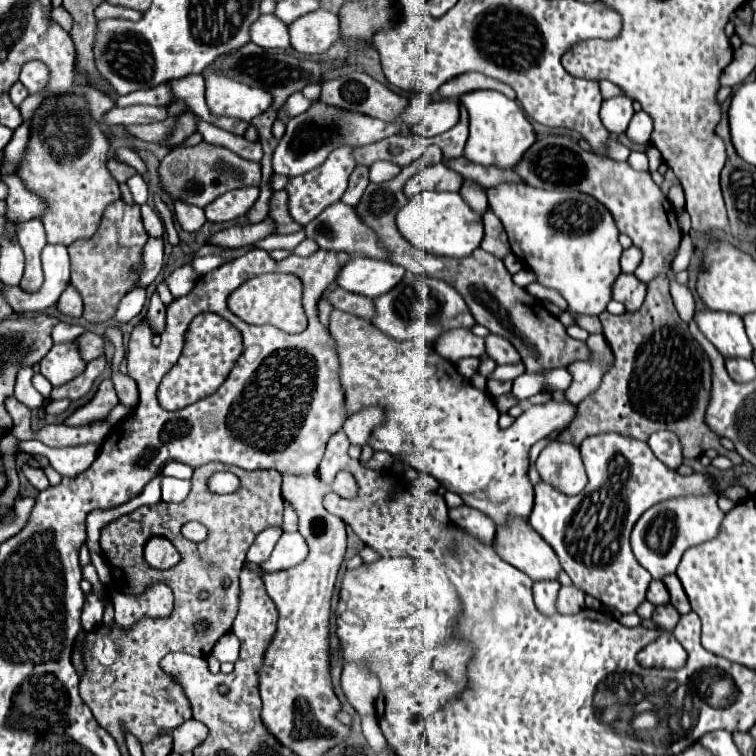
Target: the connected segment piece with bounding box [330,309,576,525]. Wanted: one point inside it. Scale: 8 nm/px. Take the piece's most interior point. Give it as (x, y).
(436, 421)

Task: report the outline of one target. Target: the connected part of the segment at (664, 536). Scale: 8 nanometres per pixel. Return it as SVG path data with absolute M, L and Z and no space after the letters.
M712 491L710 495L686 495L684 499L666 499L664 503L656 503L656 507L650 507L632 531L632 551L638 563L654 579L662 579L664 575L674 573L688 547L704 543L718 535L724 513L716 505L716 501L718 493Z

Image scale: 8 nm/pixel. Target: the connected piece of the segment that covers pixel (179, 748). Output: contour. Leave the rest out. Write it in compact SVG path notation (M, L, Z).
M190 719L180 729L174 729L172 737L174 737L174 751L176 753L192 751L196 747L196 743L200 743L202 737L206 737L206 725L202 727L202 723Z

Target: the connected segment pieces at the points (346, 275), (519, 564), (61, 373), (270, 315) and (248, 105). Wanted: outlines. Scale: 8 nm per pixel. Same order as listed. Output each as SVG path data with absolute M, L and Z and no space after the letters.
M354 255L336 277L336 283L350 293L374 299L388 293L396 283L400 283L402 277L404 267L400 265Z
M528 521L498 527L494 547L506 563L524 571L532 581L558 580L562 567L556 553Z
M68 341L68 343L58 343L48 351L48 355L40 363L40 373L54 387L62 387L64 383L80 375L84 367L86 361L80 357L78 341Z
M260 275L242 283L228 299L228 307L250 325L274 325L286 333L302 333L306 315L302 309L302 283L294 275Z
M206 67L202 75L206 81L206 103L214 115L252 121L272 105L272 95L268 95L268 91L234 81L232 77L214 71L214 67Z

